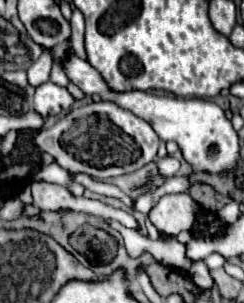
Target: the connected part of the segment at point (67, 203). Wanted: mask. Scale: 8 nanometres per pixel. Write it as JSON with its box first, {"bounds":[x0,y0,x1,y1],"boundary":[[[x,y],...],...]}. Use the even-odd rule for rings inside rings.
{"bounds":[32,182,96,214],"boundary":[[[32,182],[32,196],[34,206],[40,210],[56,212],[56,210],[84,210],[96,214],[96,202],[86,200],[82,196],[74,196],[64,186],[46,184],[46,182]]]}

